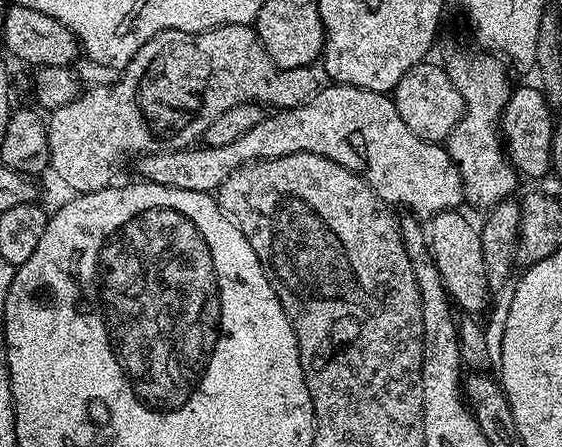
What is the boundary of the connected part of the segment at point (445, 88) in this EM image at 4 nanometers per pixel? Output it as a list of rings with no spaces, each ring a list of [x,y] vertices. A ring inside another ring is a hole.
[[[433,60],[415,64],[415,68],[404,74],[403,80],[399,80],[391,97],[403,124],[407,124],[415,136],[428,142],[444,143],[448,140],[465,111],[465,101],[463,96],[459,96],[459,88],[451,84],[451,76],[445,71],[444,65],[436,66]]]

